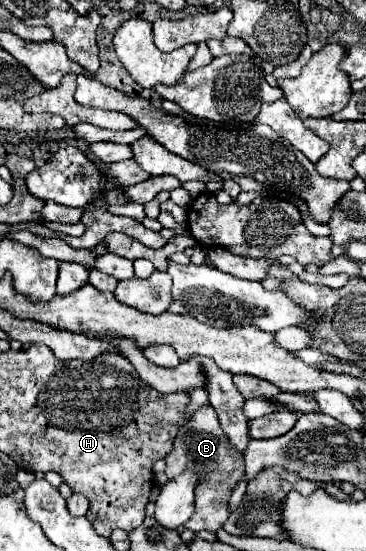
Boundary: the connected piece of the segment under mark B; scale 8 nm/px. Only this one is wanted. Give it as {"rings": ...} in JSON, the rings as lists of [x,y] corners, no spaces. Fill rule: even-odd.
{"rings":[[[208,406],[208,408],[200,408],[194,412],[190,422],[186,422],[182,426],[182,430],[178,432],[178,438],[174,440],[174,448],[166,454],[164,462],[166,462],[164,472],[168,478],[178,476],[186,468],[192,468],[196,472],[206,472],[206,480],[202,480],[200,486],[196,488],[196,512],[184,526],[192,532],[222,530],[230,515],[228,509],[230,494],[232,494],[236,482],[244,476],[244,462],[242,462],[242,452],[238,448],[234,448],[230,444],[228,436],[222,432],[222,426],[220,426],[220,420],[218,420],[218,414],[214,412],[214,408]]]}

